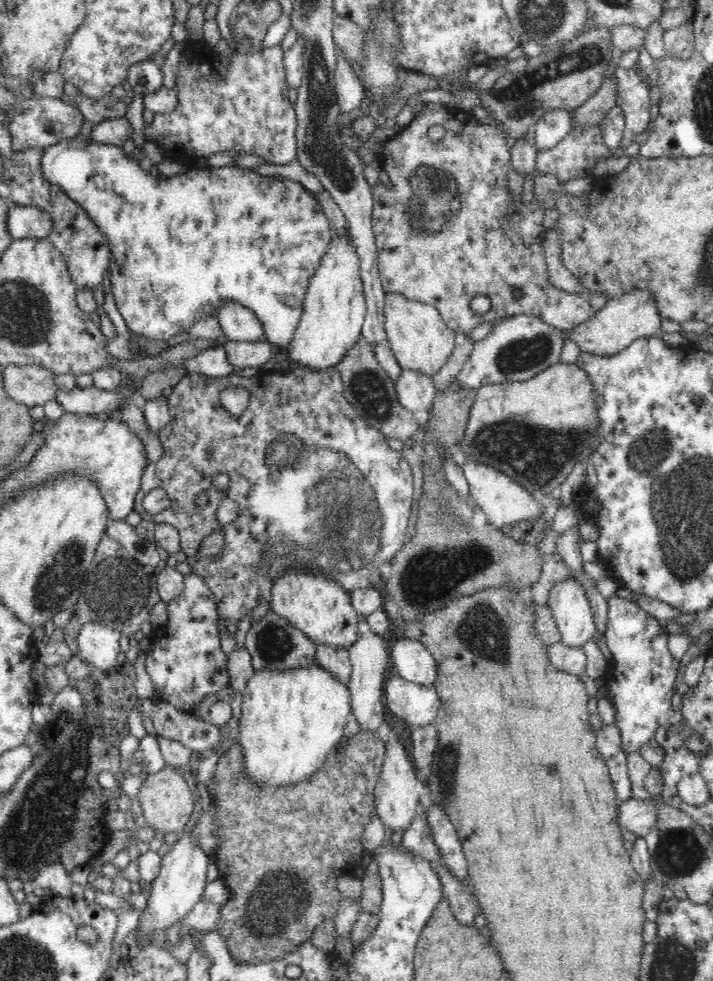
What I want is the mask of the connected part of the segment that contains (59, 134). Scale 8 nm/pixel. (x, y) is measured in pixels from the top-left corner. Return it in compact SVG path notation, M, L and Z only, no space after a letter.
M33 95L28 99L18 96L18 100L6 112L6 116L10 118L5 127L12 137L13 153L23 152L28 148L44 150L62 140L76 139L84 124L84 116L77 106L70 105L70 102L66 102L63 98L40 97L40 95Z

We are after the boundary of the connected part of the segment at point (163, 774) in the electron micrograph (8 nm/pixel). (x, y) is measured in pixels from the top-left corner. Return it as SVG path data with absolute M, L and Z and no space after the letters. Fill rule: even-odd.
M168 765L161 772L143 778L137 798L149 826L166 833L174 832L180 835L194 812L194 796L188 783Z

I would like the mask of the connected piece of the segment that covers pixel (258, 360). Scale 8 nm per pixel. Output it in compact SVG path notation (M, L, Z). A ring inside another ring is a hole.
M264 338L262 341L228 341L223 345L230 365L238 368L261 367L272 355L272 343Z

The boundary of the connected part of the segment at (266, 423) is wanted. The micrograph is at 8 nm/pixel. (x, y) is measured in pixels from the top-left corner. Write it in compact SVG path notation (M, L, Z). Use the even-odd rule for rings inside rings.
M296 366L293 371L294 374L268 374L268 371L260 371L253 377L240 377L233 373L225 377L186 373L173 386L172 393L167 398L172 418L159 434L164 447L164 456L155 462L147 462L144 474L142 474L141 490L136 494L135 512L142 517L142 520L154 524L170 524L179 531L181 550L186 553L188 559L186 561L189 563L192 573L200 575L206 581L206 585L214 593L216 611L218 614L222 614L226 623L240 622L240 619L250 614L262 600L268 601L268 610L270 610L271 590L274 581L278 580L278 577L282 576L282 573L286 572L287 569L305 570L305 572L317 573L318 576L328 577L330 580L338 581L349 593L355 588L370 587L380 578L378 568L384 563L390 563L395 555L402 550L407 540L408 522L410 522L410 514L412 514L414 474L408 461L402 457L402 451L390 448L387 440L389 438L377 428L370 426L370 422L354 410L347 398L343 396L342 377L335 366L320 372L312 371L310 367ZM228 386L243 386L250 392L248 408L242 412L242 416L232 416L220 403L219 394ZM220 472L228 474L230 478L230 487L224 492L212 485L214 476ZM155 488L161 488L168 493L170 508L166 508L163 512L153 516L144 511L142 503L147 493ZM202 493L206 493L210 497L210 502L207 506L200 508L195 500L198 494ZM226 497L230 497L239 504L239 514L235 522L223 526L218 522L216 513L222 500ZM217 531L224 535L224 542L226 543L224 549L215 558L200 561L198 553L202 541Z

